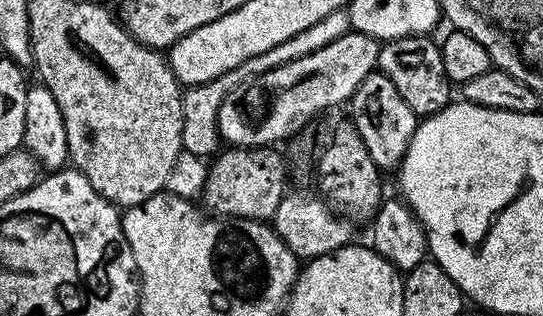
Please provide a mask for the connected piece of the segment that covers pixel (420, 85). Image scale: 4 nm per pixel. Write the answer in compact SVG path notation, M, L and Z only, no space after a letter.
M401 34L389 37L381 45L376 61L379 73L390 76L394 88L398 88L398 93L402 95L402 100L406 100L410 112L418 116L442 112L442 108L446 108L454 98L454 84L446 76L440 42L434 39L435 37L427 34Z

